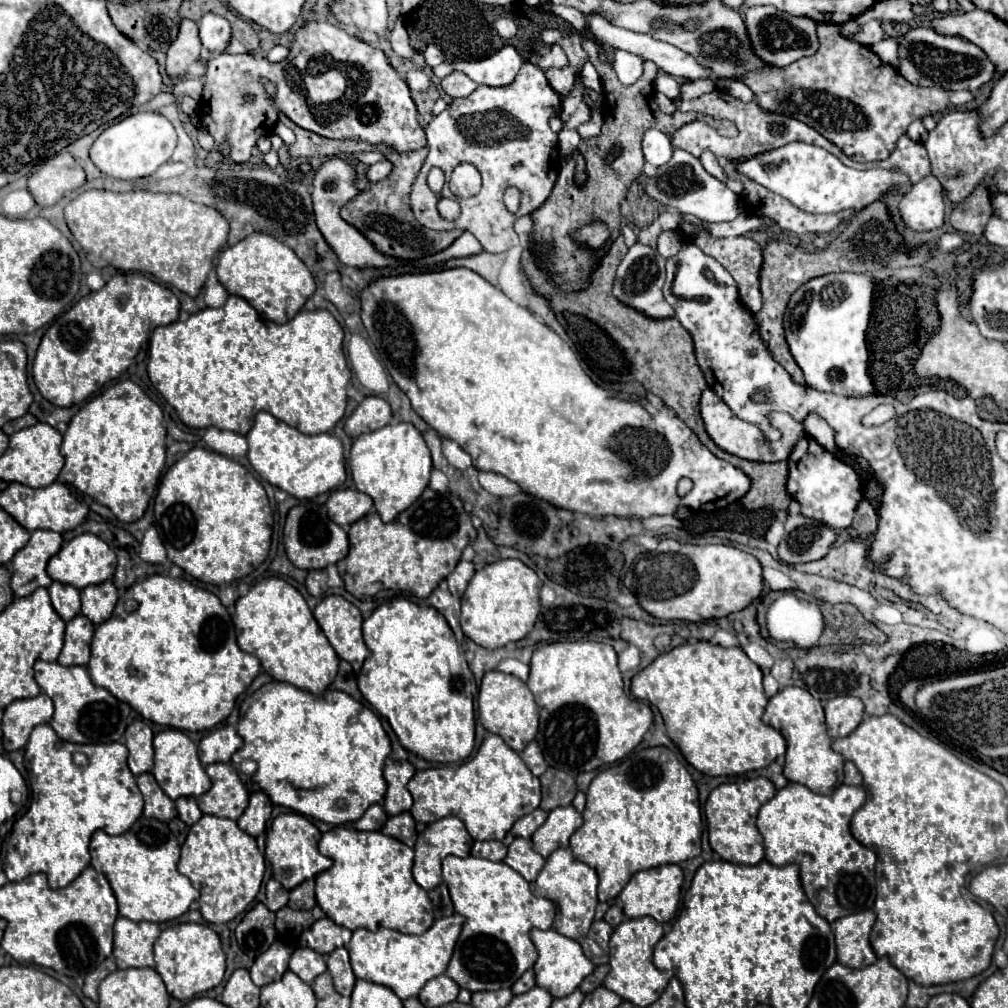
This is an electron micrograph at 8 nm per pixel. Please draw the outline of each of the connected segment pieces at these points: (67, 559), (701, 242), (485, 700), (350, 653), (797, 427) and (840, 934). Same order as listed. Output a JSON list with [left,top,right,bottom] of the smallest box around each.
[[46,534,116,590],[688,232,762,312],[478,670,539,752],[314,596,370,662],[700,388,806,462],[832,910,876,968]]

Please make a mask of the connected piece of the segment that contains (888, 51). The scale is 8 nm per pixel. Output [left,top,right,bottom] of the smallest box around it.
[872,38,898,66]

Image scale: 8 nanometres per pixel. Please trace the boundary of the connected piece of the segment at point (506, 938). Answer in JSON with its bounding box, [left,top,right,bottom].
[442,856,556,992]

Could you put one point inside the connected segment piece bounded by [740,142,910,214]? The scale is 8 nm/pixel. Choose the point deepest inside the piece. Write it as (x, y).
(811, 178)

